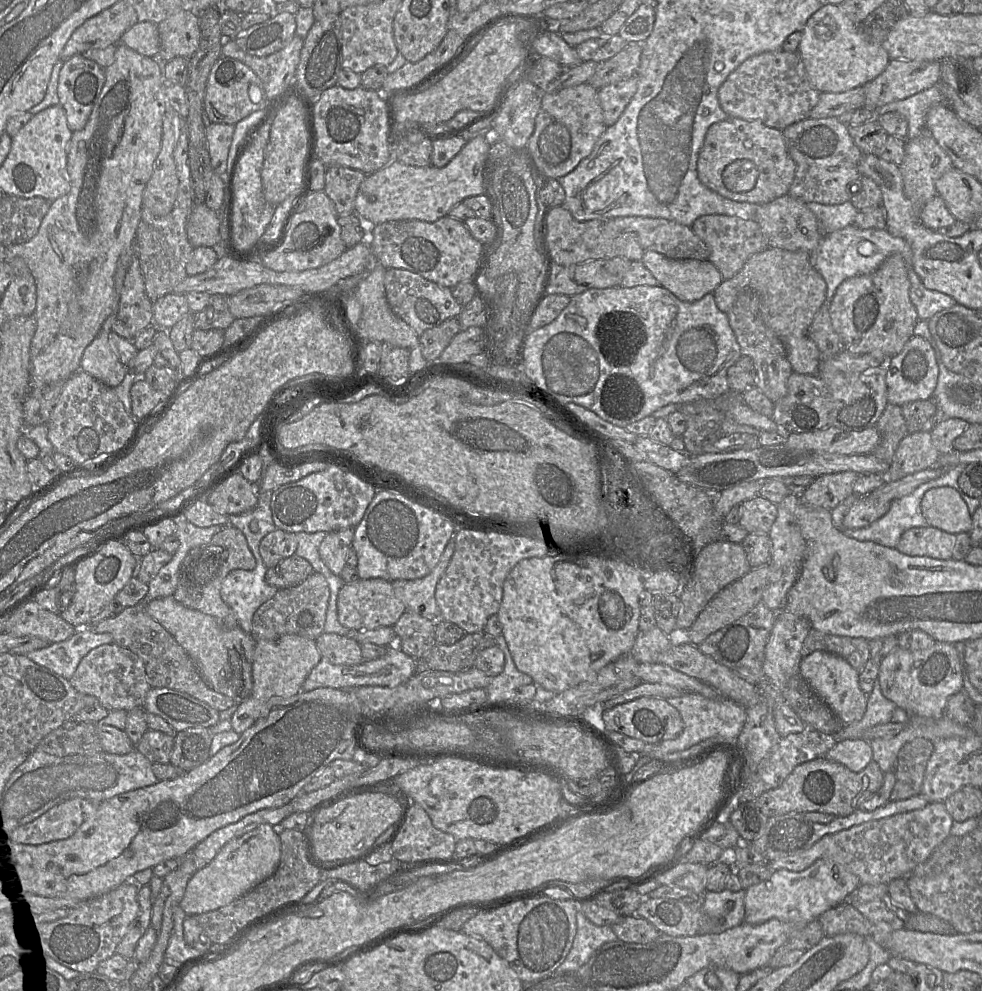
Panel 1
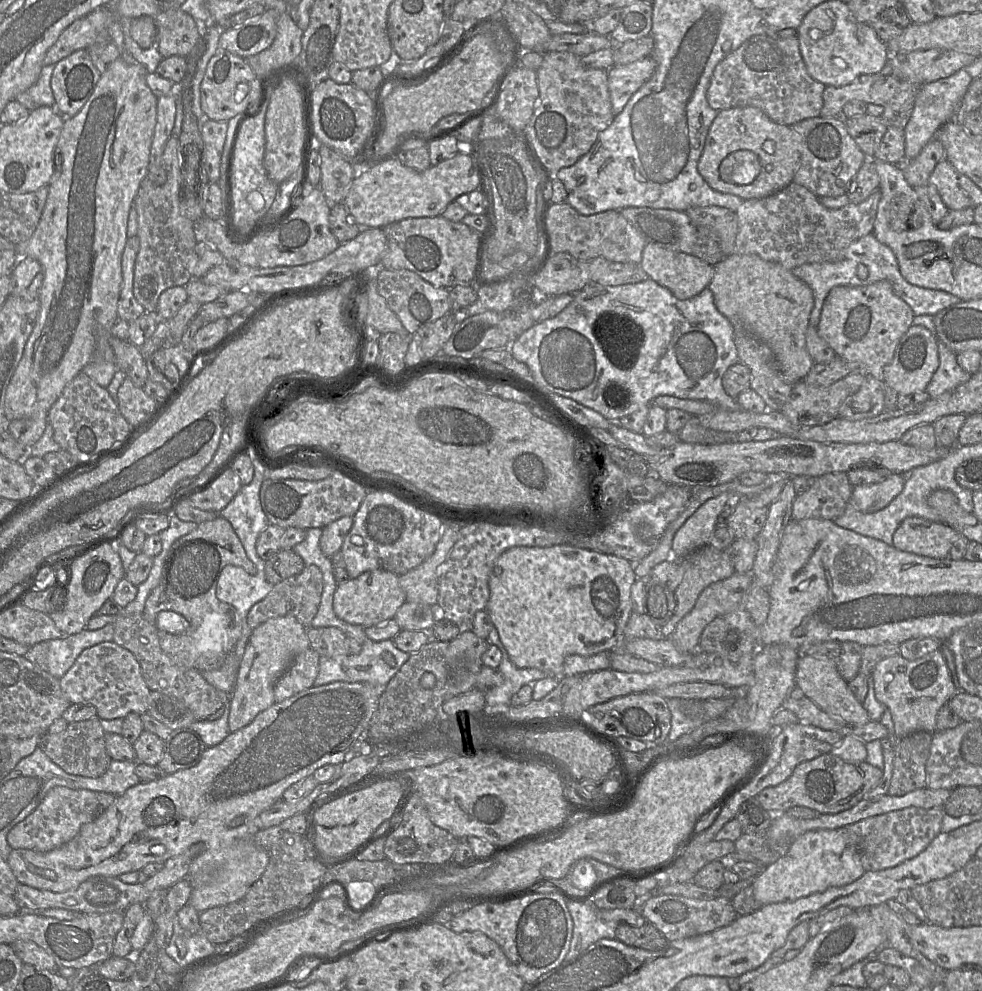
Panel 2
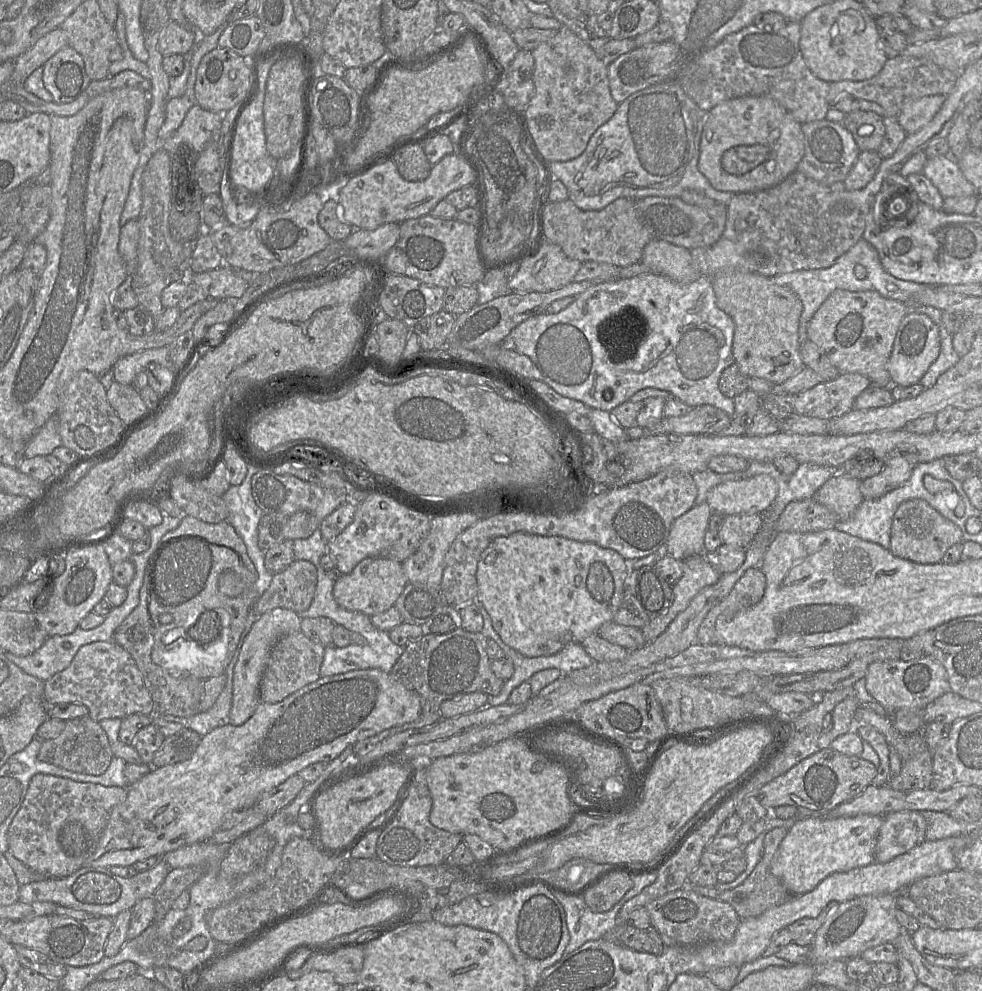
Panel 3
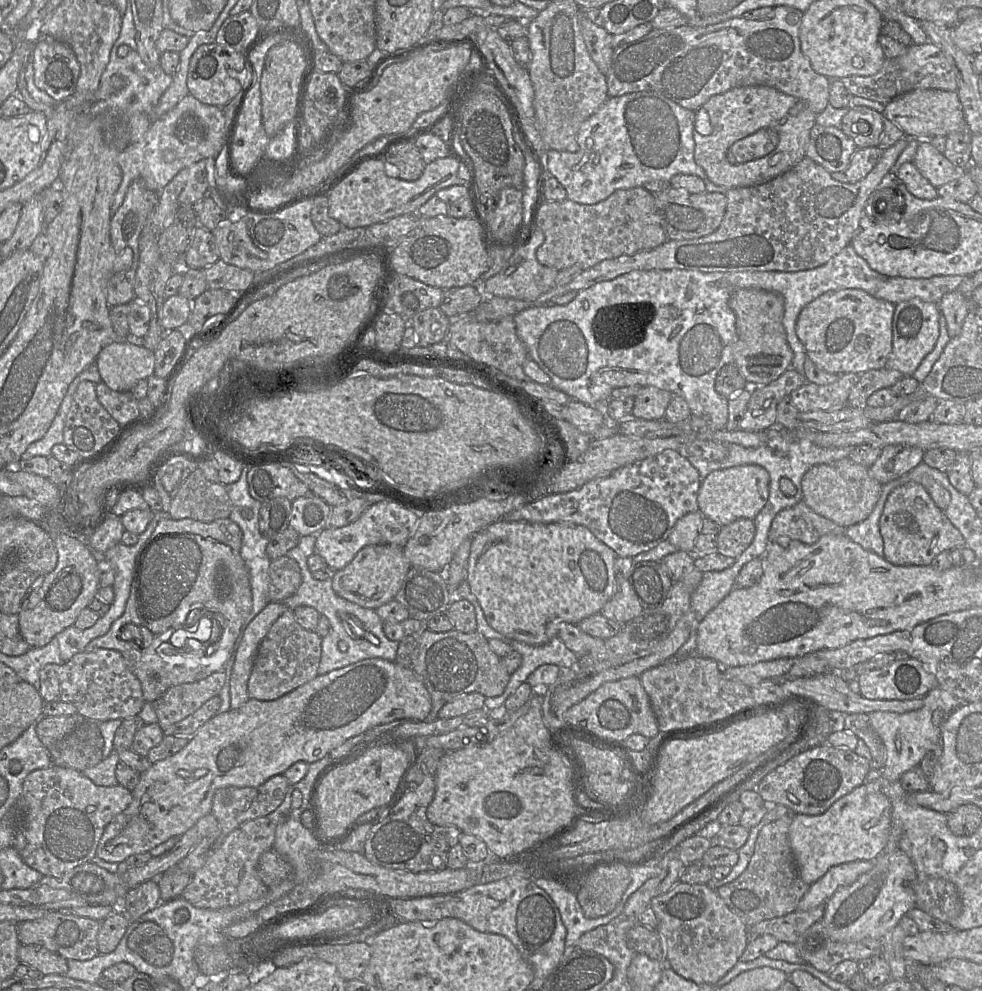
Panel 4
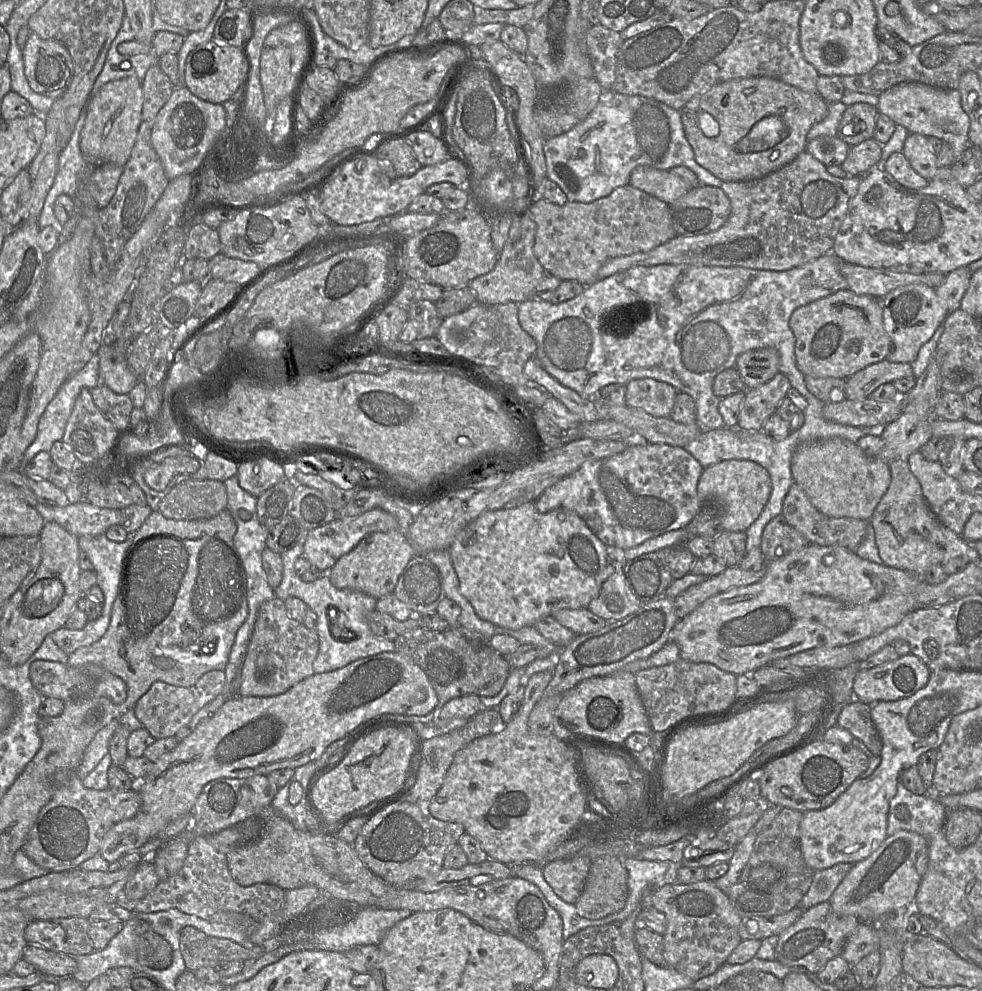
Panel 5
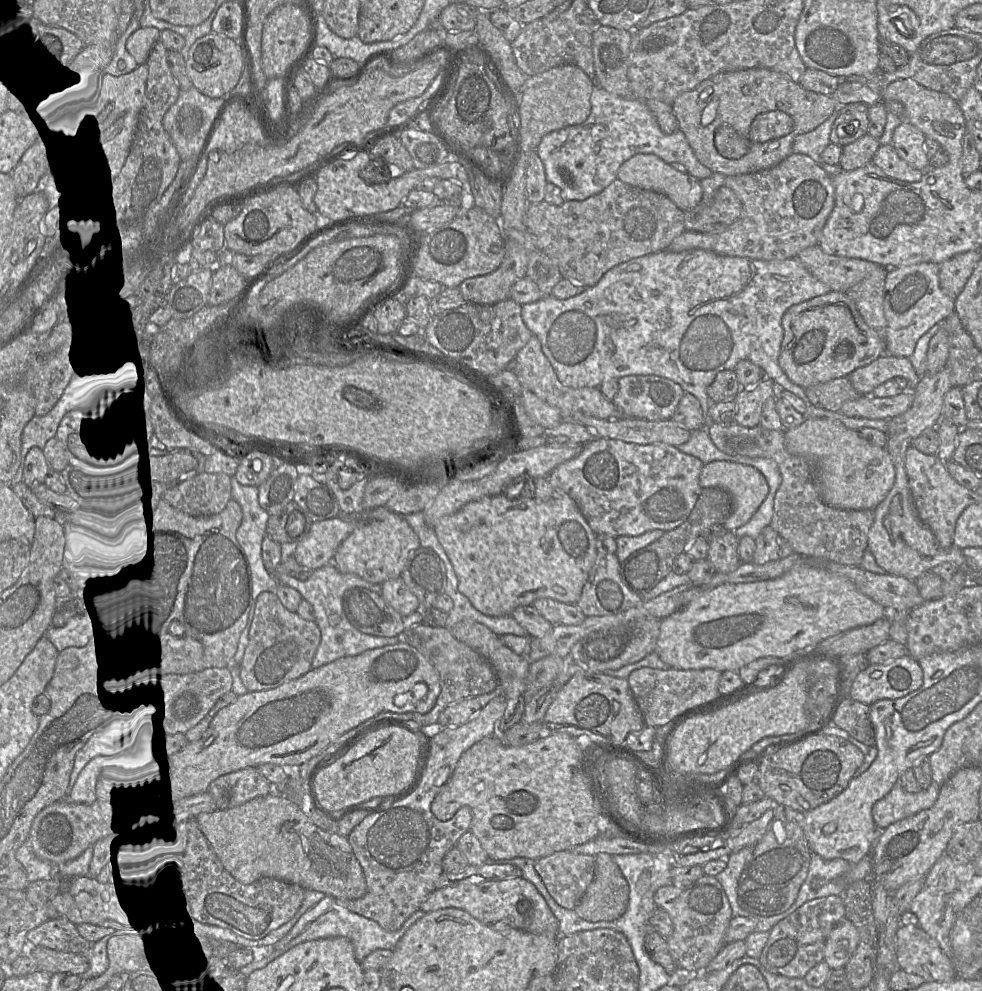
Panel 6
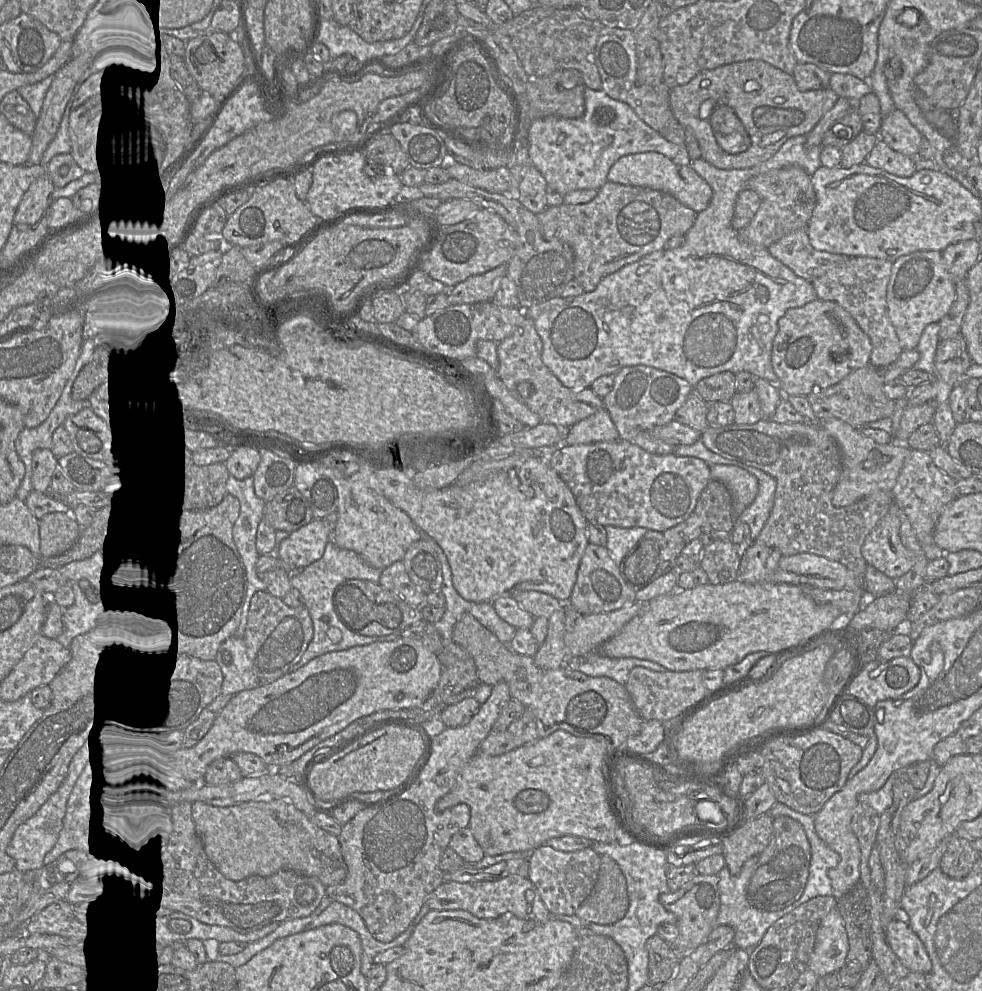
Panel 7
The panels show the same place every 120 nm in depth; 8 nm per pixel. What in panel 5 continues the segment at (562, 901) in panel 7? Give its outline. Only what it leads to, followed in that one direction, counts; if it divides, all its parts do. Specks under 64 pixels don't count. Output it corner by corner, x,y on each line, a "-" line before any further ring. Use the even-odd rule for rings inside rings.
586,856
560,859
544,865
542,873
547,883
559,898
566,903
575,904
583,891
591,864
591,859

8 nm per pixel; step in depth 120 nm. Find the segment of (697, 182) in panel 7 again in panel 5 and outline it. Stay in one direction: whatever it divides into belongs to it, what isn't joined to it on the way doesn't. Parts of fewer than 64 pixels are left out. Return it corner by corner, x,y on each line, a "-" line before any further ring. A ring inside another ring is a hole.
649,166
634,168
630,175
629,185
669,205
691,189
685,180
669,170

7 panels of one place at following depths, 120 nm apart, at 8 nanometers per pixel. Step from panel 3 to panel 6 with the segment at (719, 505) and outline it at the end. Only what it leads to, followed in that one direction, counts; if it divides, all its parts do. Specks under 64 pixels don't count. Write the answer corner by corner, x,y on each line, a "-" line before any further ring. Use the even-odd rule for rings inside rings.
716,460
704,464
700,476
701,488
718,487
727,491
732,498
732,513
723,523
727,531
735,531
746,524
767,497
769,486
764,475
756,468
730,461

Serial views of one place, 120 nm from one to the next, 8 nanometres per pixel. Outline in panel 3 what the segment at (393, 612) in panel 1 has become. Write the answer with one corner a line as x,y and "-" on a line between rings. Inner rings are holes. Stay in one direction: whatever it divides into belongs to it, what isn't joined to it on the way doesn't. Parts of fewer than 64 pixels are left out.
370,557
360,561
349,574
342,575
334,582
333,596
342,608
373,616
394,606
407,583
402,563
388,558

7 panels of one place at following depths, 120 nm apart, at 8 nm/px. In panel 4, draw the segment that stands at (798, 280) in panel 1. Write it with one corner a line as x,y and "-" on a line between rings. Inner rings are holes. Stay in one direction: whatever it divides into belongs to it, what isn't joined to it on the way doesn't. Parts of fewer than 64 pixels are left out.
743,288
731,295
729,305
736,315
738,340
734,347
734,363
750,387
764,386
779,378
791,367
793,351
783,326
784,298
762,289

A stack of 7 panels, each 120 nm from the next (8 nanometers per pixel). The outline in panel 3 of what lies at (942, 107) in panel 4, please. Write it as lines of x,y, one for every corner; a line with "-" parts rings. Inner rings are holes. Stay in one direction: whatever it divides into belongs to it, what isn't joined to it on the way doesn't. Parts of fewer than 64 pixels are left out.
947,95
924,96
907,104
897,116
907,134
913,134
927,125
941,109

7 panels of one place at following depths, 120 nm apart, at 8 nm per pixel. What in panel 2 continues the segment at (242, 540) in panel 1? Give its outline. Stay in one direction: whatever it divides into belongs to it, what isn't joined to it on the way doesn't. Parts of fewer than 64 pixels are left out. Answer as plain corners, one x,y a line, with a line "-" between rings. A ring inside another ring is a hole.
221,516
198,524
196,529
180,537
172,544
165,558
159,583
150,592
141,614
153,625
156,625
157,615
161,611
176,612
189,622
189,629
179,635
158,631
161,649
177,665
203,672
219,668
225,659
233,654
233,650
242,633
241,617
232,605
220,601
216,596
218,577
227,565
239,566
250,575
256,575
257,573
256,566
247,557
245,549
231,523

